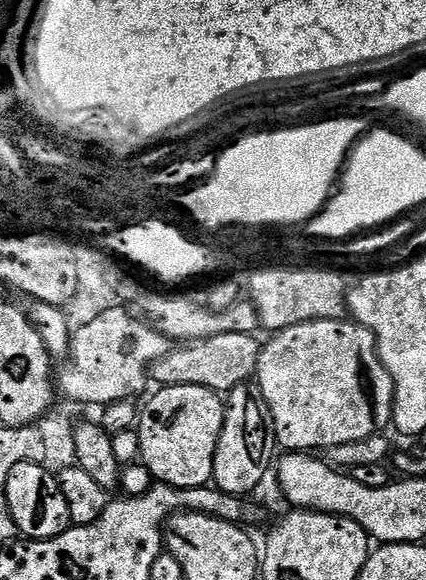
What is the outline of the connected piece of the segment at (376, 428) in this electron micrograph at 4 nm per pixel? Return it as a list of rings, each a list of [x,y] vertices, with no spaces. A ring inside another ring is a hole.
[[[319,319],[318,321],[306,321],[302,325],[290,325],[290,329],[282,329],[271,336],[269,343],[265,342],[260,349],[260,360],[256,366],[258,392],[264,399],[273,417],[273,425],[276,430],[276,442],[288,453],[320,453],[330,447],[346,445],[350,441],[362,441],[366,437],[375,435],[385,430],[392,422],[392,378],[380,360],[380,354],[376,348],[376,338],[370,329],[366,329],[361,323],[343,319]]]

